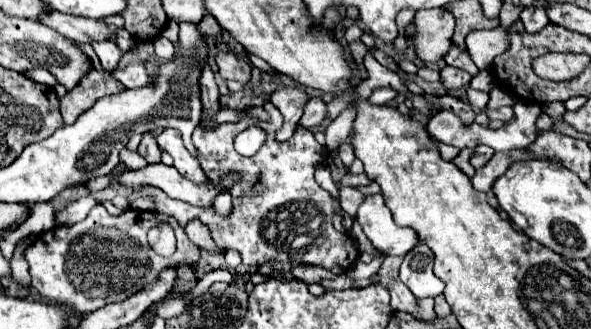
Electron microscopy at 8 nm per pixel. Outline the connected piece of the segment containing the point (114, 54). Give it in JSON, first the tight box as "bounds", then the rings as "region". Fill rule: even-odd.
{"bounds":[92,41,122,71],"region":[[[92,41],[92,47],[94,47],[94,53],[98,55],[102,67],[106,71],[114,71],[118,61],[122,59],[122,53],[116,47],[116,43],[110,43],[110,41]]]}

